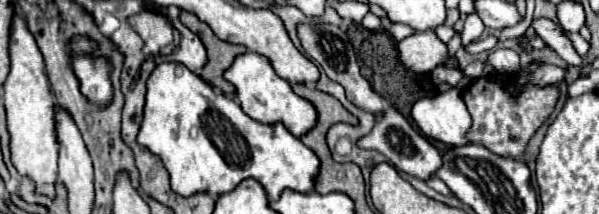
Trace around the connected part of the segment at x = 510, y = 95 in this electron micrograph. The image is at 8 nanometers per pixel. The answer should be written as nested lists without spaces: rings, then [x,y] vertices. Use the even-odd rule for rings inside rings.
[[[530,62],[526,70],[520,70],[510,80],[508,76],[496,74],[492,78],[476,78],[470,82],[470,86],[466,86],[462,96],[472,116],[472,126],[466,134],[470,142],[482,144],[490,152],[504,158],[520,158],[526,152],[530,138],[544,124],[544,120],[554,112],[556,102],[560,98],[558,84],[548,84],[548,86],[530,84],[530,74],[540,66],[542,62]],[[512,88],[518,88],[518,94],[514,94]]]

